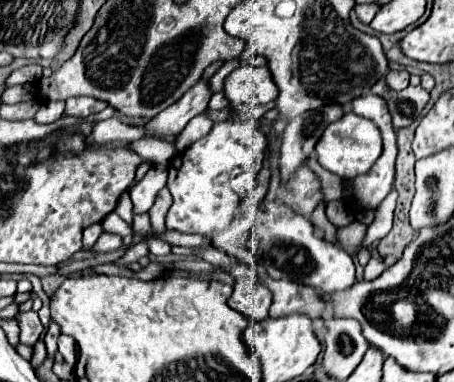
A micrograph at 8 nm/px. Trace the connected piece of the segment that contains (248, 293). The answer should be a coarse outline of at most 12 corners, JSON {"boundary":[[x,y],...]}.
{"boundary":[[244,264],[228,270],[234,294],[228,306],[246,318],[268,318],[270,292]]}

